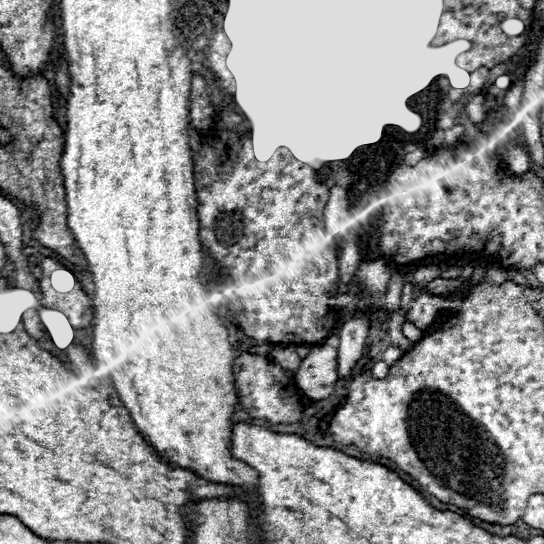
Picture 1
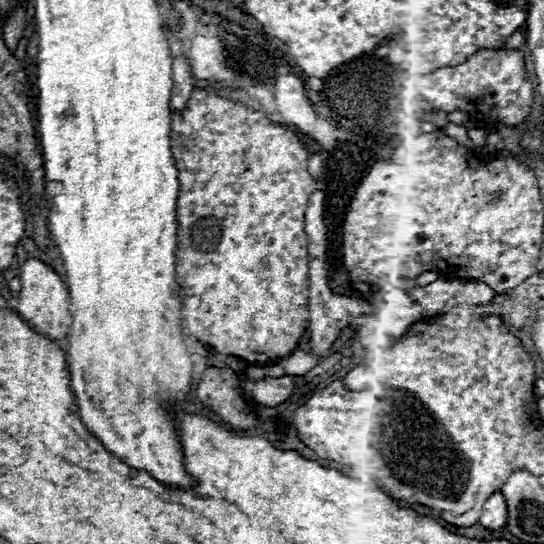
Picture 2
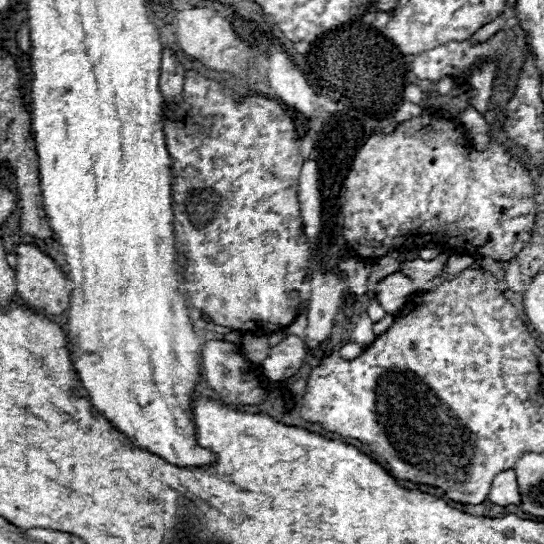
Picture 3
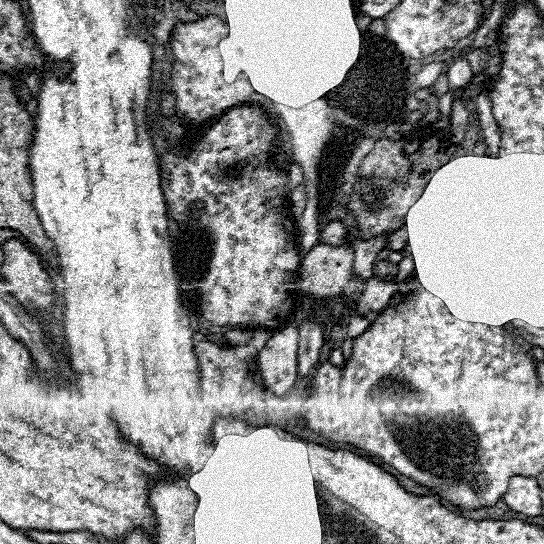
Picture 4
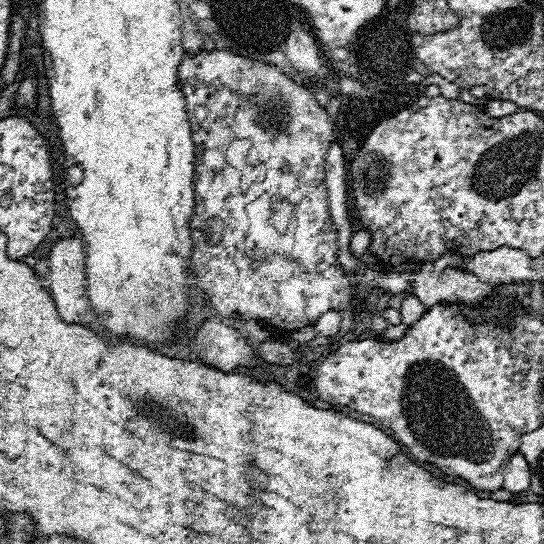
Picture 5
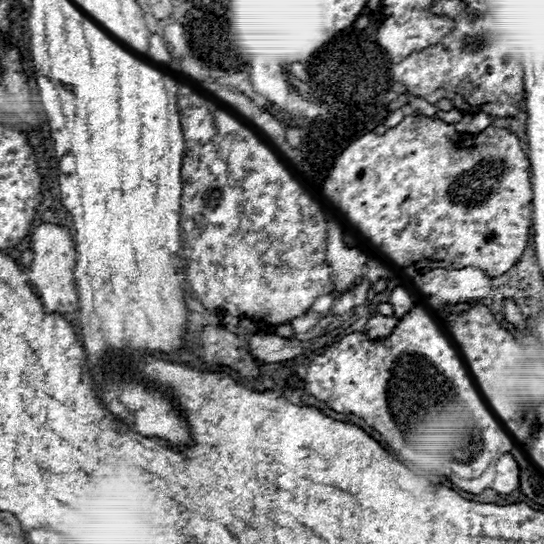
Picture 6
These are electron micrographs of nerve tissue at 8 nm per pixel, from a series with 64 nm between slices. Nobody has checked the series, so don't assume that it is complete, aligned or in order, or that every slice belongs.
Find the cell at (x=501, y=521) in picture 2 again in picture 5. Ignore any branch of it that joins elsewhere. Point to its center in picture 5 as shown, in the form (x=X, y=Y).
(x=517, y=476)

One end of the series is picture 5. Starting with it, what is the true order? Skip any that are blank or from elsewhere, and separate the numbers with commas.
5, 6, 2, 3, 1, 4

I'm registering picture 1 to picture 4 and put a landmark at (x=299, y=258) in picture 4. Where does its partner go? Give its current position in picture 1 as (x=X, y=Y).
(x=341, y=273)

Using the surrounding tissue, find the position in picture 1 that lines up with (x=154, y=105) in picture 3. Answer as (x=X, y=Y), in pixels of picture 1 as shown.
(x=183, y=123)

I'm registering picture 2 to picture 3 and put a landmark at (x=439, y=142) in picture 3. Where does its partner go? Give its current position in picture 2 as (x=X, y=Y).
(x=447, y=165)

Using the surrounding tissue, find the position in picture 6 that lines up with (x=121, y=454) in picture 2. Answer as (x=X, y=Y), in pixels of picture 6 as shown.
(x=132, y=425)

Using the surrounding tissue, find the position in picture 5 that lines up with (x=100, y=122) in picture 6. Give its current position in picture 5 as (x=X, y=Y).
(x=110, y=130)

